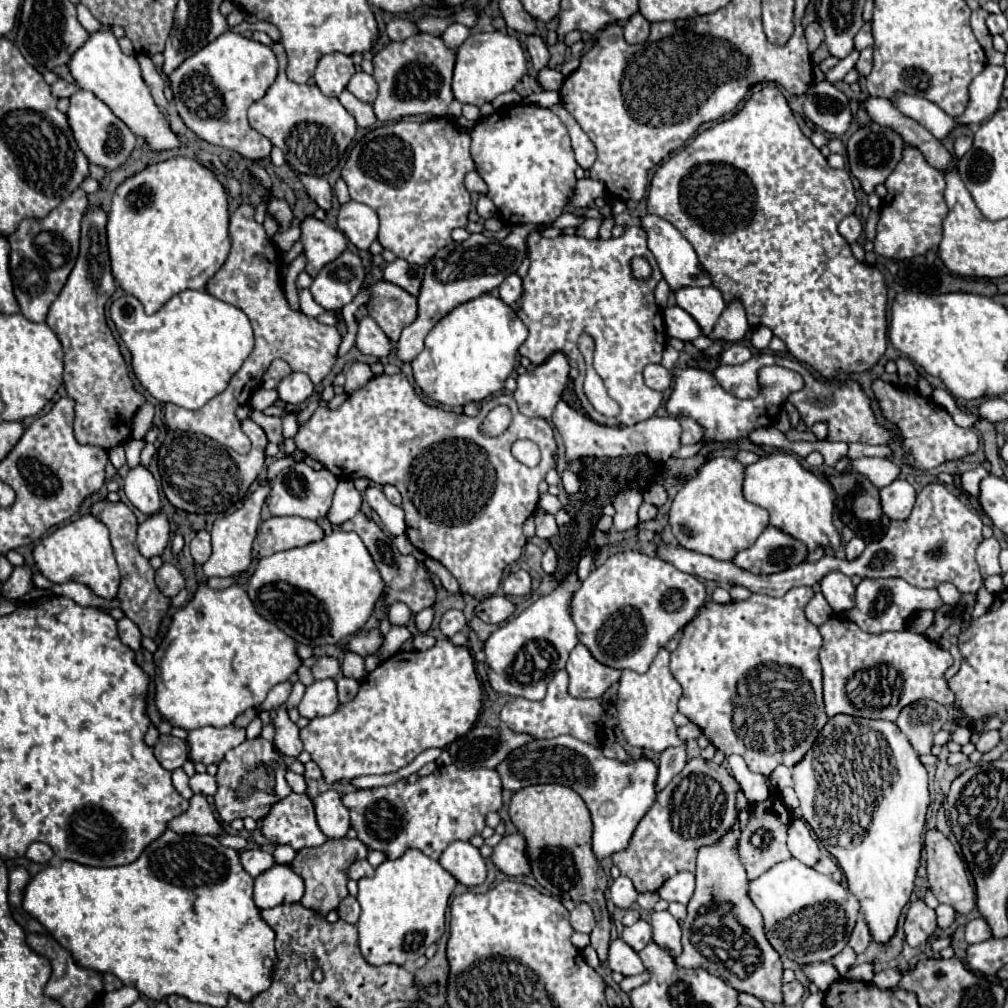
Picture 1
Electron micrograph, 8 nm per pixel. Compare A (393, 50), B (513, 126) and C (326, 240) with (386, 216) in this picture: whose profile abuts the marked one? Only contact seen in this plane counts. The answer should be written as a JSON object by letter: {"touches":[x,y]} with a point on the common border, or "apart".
{"A":{"touches":[437,117]},"B":{"touches":[470,151]},"C":"apart"}

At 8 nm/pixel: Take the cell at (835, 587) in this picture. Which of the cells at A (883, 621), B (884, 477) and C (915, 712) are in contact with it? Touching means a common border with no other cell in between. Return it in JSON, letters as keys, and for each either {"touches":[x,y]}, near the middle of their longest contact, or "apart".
{"A":{"touches":[853,602]},"B":"apart","C":"apart"}

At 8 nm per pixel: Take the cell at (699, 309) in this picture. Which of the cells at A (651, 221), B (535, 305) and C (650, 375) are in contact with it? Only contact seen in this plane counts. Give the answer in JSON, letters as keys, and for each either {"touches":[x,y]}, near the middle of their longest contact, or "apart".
{"A":{"touches":[692,286]},"B":"apart","C":"apart"}

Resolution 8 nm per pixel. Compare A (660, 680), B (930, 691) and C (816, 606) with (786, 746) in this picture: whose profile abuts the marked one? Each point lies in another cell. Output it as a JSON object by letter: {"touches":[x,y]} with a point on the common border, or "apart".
{"A":{"touches":[676,680]},"B":{"touches":[821,673]},"C":{"touches":[806,615]}}

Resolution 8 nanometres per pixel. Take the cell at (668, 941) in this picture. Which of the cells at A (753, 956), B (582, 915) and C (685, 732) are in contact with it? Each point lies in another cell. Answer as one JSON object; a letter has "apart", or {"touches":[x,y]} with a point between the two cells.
{"A":{"touches":[680,942]},"B":"apart","C":"apart"}

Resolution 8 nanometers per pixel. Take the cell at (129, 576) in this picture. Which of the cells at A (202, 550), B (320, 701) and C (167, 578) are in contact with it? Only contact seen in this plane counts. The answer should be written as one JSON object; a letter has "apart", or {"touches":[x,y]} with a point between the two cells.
{"A":"apart","B":"apart","C":{"touches":[158,587]}}

